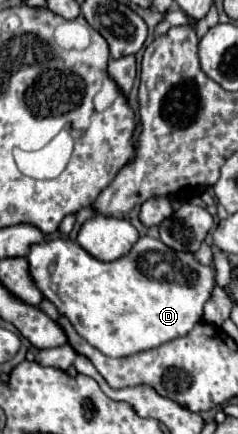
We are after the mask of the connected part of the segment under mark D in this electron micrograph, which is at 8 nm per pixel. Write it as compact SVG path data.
M139 237L129 255L111 263L91 257L85 249L69 239L55 239L33 245L27 261L31 277L41 293L57 305L61 315L69 317L75 331L83 339L109 357L135 355L185 337L195 327L195 323L203 319L203 305L213 297L215 287L215 267L201 265L193 253L171 251L153 237Z

